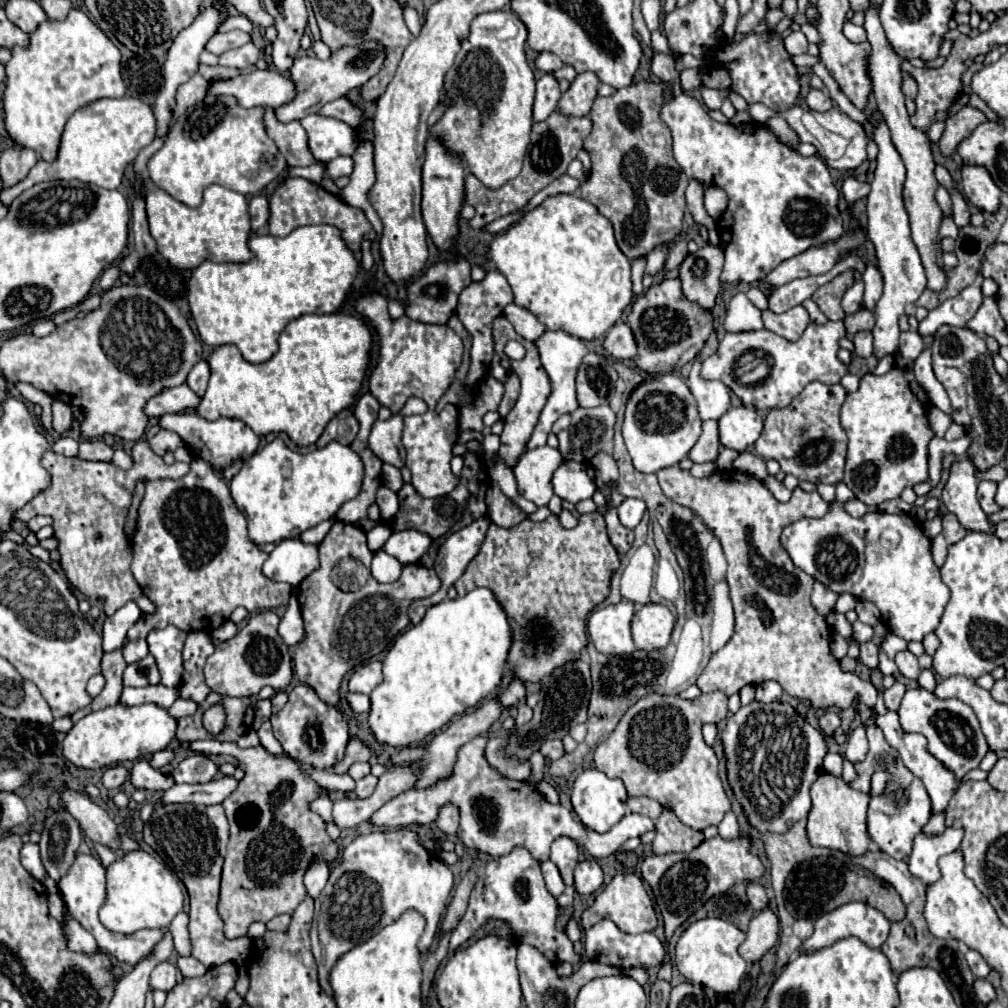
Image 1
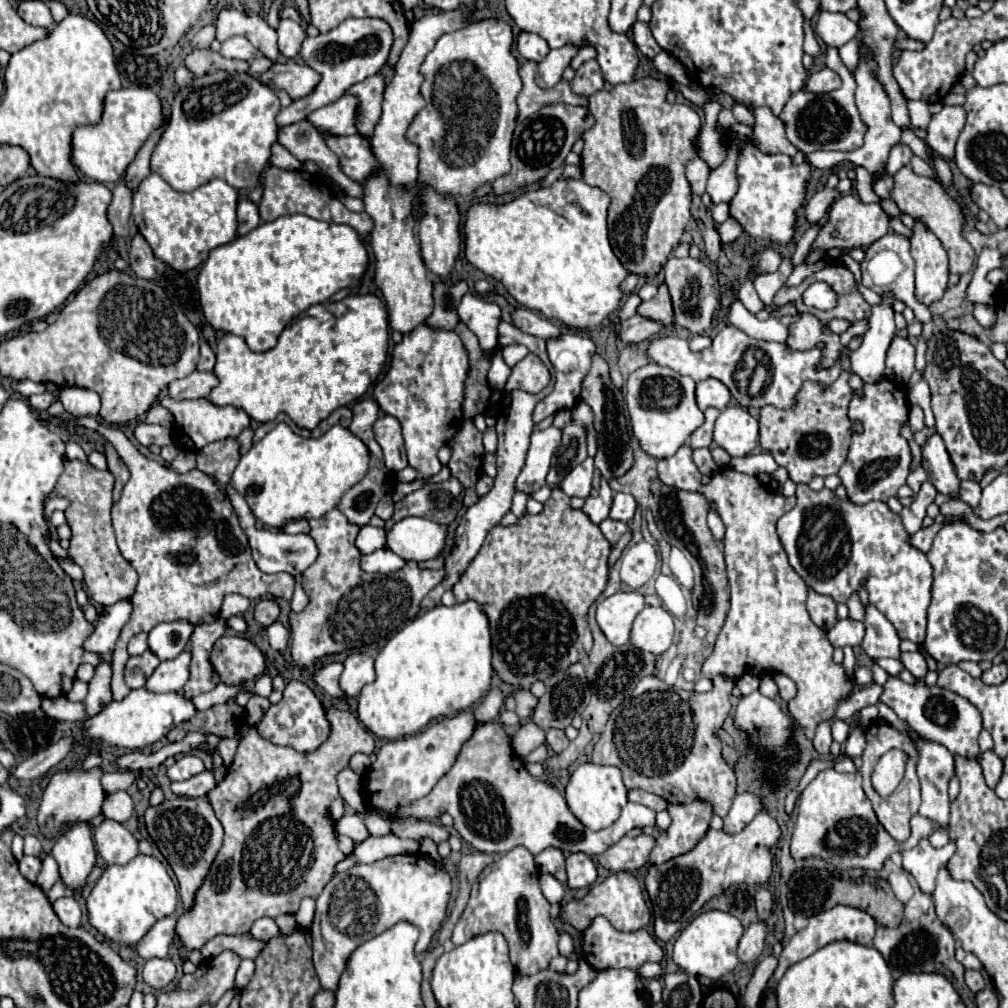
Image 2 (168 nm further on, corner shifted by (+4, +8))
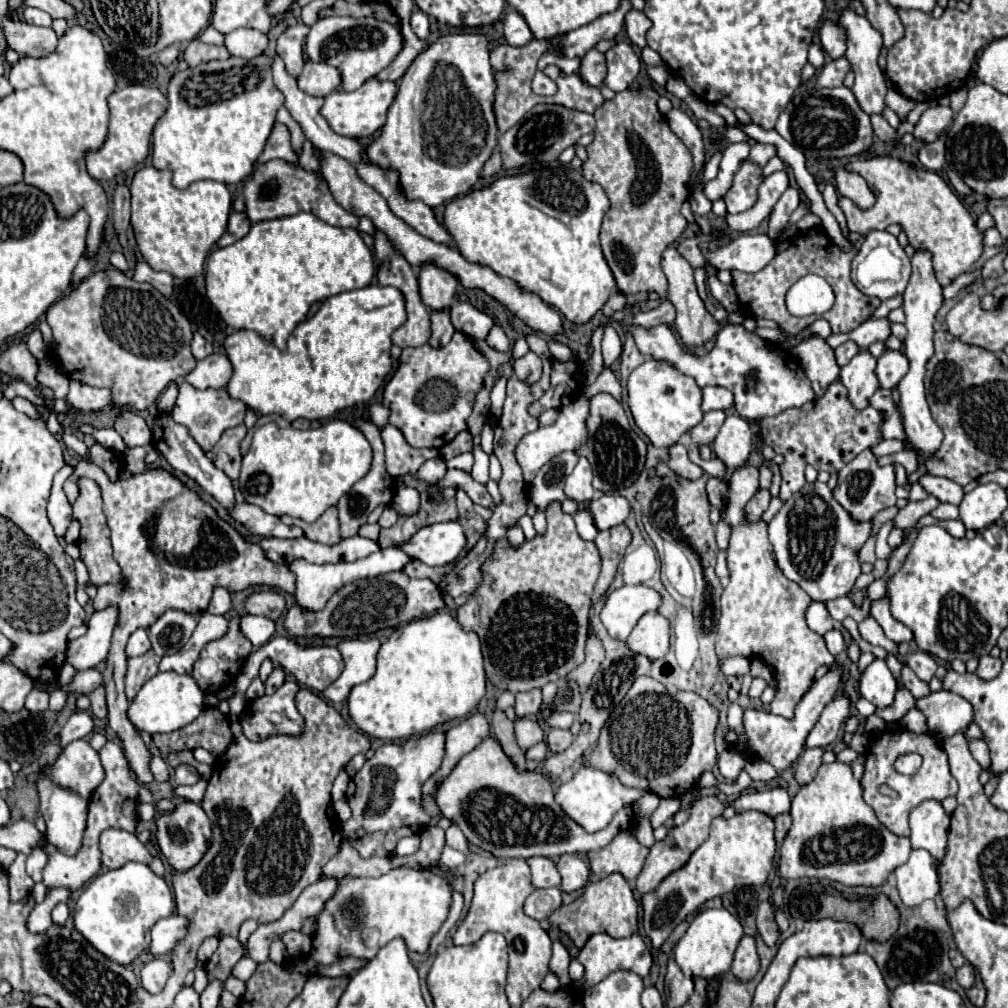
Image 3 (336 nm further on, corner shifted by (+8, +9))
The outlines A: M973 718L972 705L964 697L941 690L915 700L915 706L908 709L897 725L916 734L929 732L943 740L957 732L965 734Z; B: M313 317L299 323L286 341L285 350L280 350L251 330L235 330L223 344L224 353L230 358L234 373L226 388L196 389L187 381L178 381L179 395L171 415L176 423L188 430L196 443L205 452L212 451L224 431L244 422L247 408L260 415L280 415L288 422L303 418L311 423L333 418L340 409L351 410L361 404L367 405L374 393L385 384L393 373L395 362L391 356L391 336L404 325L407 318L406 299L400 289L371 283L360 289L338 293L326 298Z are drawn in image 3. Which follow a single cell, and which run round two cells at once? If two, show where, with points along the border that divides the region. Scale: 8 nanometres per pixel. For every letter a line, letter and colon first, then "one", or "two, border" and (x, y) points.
A: two, border (914, 706), (925, 717), (928, 731)
B: two, border (226, 388), (229, 394), (241, 400), (247, 407)

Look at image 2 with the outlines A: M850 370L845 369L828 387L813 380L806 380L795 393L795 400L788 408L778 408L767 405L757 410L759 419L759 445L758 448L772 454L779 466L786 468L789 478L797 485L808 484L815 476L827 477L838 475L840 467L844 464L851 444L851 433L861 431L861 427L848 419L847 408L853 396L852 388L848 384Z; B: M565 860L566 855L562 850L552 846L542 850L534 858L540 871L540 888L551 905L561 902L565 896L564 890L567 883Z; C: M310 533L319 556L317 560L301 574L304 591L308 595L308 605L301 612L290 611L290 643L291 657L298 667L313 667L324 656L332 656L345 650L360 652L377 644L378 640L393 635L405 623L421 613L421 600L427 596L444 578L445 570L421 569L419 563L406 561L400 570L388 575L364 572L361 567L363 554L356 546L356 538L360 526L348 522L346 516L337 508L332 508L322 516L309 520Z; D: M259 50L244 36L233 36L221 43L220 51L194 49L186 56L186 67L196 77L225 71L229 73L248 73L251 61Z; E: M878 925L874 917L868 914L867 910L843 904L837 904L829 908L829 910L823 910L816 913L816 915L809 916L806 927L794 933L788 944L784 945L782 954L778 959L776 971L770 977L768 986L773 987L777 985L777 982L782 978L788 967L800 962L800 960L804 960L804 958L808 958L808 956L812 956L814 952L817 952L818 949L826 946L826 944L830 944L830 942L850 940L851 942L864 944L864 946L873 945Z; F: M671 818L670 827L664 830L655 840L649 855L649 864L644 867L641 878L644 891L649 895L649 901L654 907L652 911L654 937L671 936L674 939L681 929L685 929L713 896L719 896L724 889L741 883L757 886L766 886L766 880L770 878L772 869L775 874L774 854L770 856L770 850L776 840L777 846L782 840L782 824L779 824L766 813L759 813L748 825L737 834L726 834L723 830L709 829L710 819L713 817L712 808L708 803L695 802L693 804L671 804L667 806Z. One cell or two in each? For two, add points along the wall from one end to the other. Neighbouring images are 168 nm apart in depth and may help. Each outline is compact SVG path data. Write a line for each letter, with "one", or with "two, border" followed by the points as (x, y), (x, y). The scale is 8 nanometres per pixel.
A: one
B: two, border (540, 872), (546, 871), (551, 873), (565, 885)
C: one
D: two, border (219, 52), (225, 58), (243, 59), (250, 63)
E: one
F: two, border (708, 828), (704, 835), (687, 851), (659, 864), (649, 863)

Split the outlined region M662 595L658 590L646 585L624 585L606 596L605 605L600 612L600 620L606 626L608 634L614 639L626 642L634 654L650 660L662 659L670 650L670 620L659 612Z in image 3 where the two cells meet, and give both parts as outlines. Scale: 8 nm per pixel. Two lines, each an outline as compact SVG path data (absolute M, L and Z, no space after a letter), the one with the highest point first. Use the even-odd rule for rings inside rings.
M624 585L606 596L600 620L608 634L626 642L639 619L651 612L659 612L662 595L646 585Z
M660 612L643 615L626 641L626 646L634 654L650 660L662 659L670 650L670 620Z

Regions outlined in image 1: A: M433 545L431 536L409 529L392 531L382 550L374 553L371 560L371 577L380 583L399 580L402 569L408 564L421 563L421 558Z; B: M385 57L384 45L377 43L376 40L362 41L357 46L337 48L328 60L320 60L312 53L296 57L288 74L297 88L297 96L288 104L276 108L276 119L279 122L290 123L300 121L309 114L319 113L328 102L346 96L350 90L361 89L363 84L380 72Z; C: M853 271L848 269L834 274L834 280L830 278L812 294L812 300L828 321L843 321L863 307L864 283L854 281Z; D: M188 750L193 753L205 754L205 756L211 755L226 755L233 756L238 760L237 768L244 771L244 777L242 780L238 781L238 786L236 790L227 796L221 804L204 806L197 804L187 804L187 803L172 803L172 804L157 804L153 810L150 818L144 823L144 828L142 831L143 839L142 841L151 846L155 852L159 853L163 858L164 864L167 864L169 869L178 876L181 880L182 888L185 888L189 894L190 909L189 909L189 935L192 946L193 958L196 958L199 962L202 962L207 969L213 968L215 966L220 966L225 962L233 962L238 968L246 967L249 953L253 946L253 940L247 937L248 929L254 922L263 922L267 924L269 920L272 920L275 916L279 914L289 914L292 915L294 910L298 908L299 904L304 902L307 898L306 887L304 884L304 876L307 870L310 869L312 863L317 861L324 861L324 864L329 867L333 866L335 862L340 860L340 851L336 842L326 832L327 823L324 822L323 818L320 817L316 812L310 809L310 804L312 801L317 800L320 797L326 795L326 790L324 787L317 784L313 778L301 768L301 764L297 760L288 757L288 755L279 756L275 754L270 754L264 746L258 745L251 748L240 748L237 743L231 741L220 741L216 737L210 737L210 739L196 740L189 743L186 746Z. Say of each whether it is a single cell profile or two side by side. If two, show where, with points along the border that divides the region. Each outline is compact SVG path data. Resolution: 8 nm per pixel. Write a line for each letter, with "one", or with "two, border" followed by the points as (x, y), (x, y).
A: two, border (381, 550), (389, 553), (402, 567)
B: one
C: two, border (856, 282), (844, 293), (842, 303), (846, 315)
D: two, border (221, 804), (228, 822), (228, 840), (220, 872), (217, 914), (228, 938), (246, 937)

